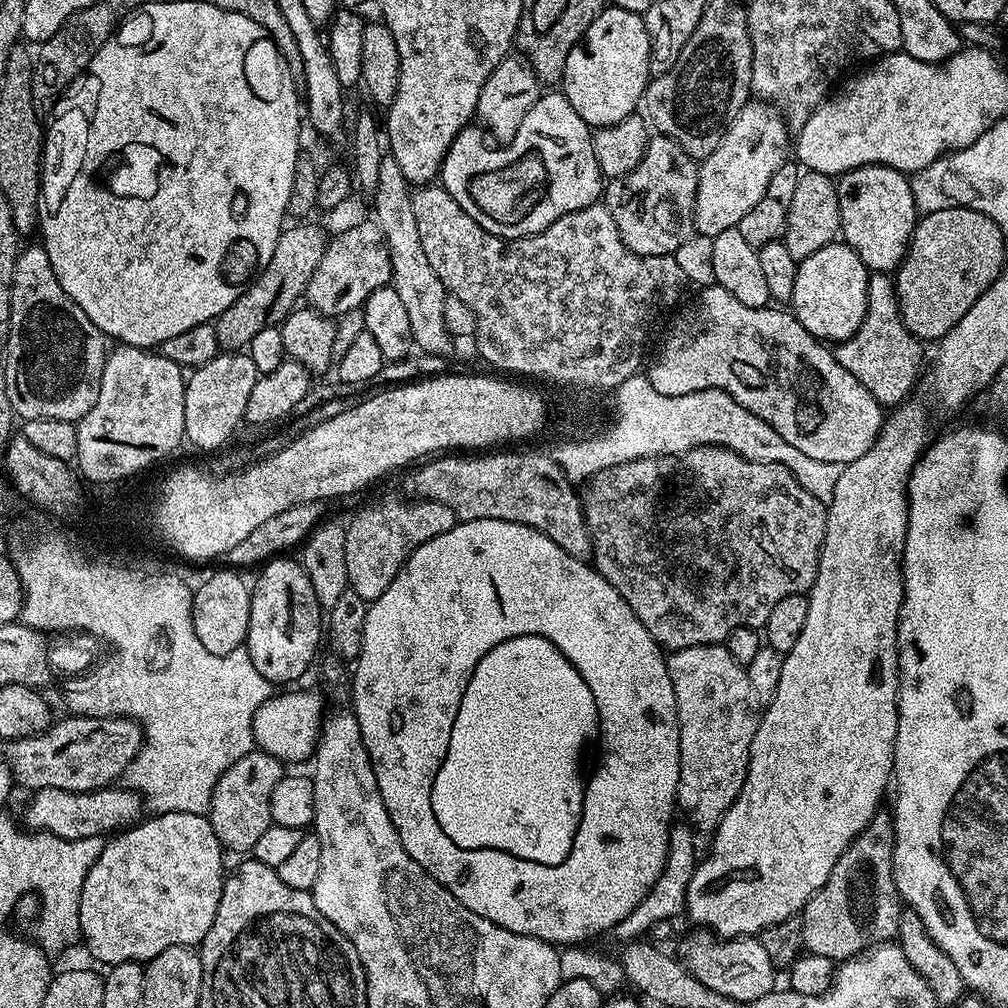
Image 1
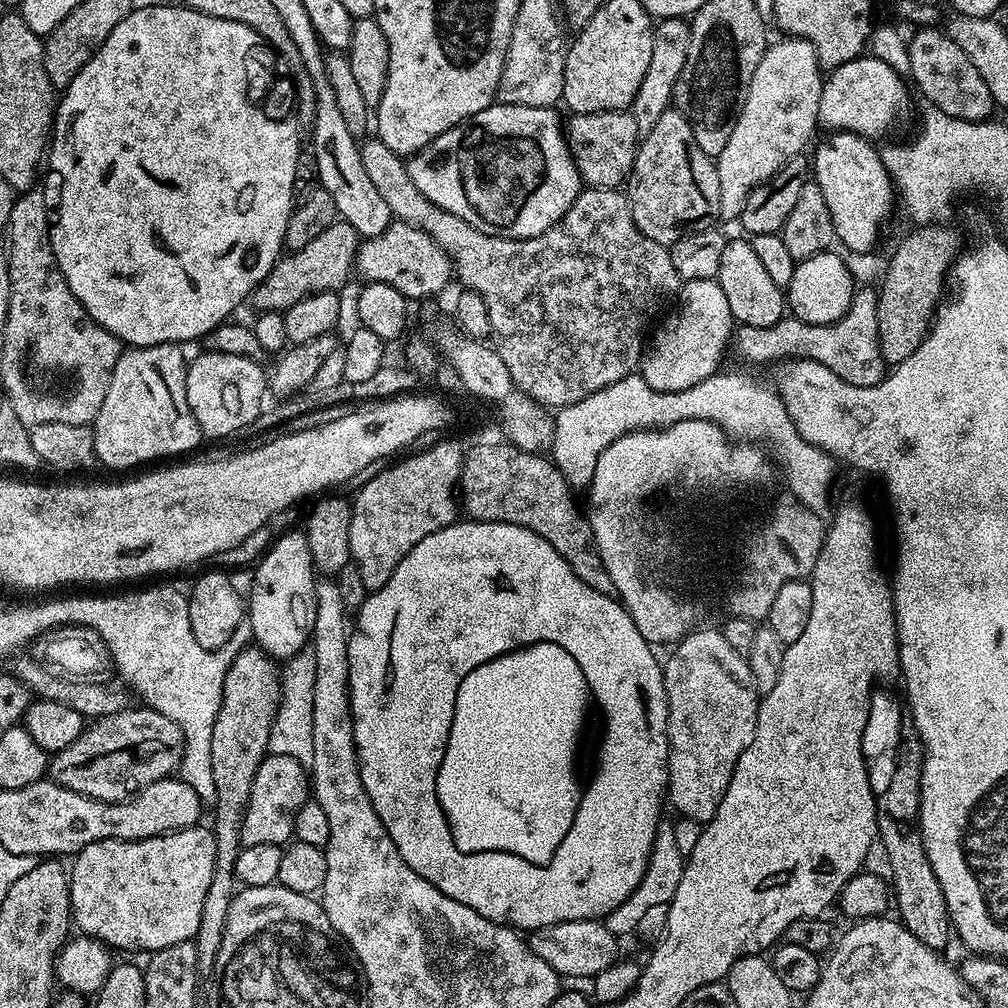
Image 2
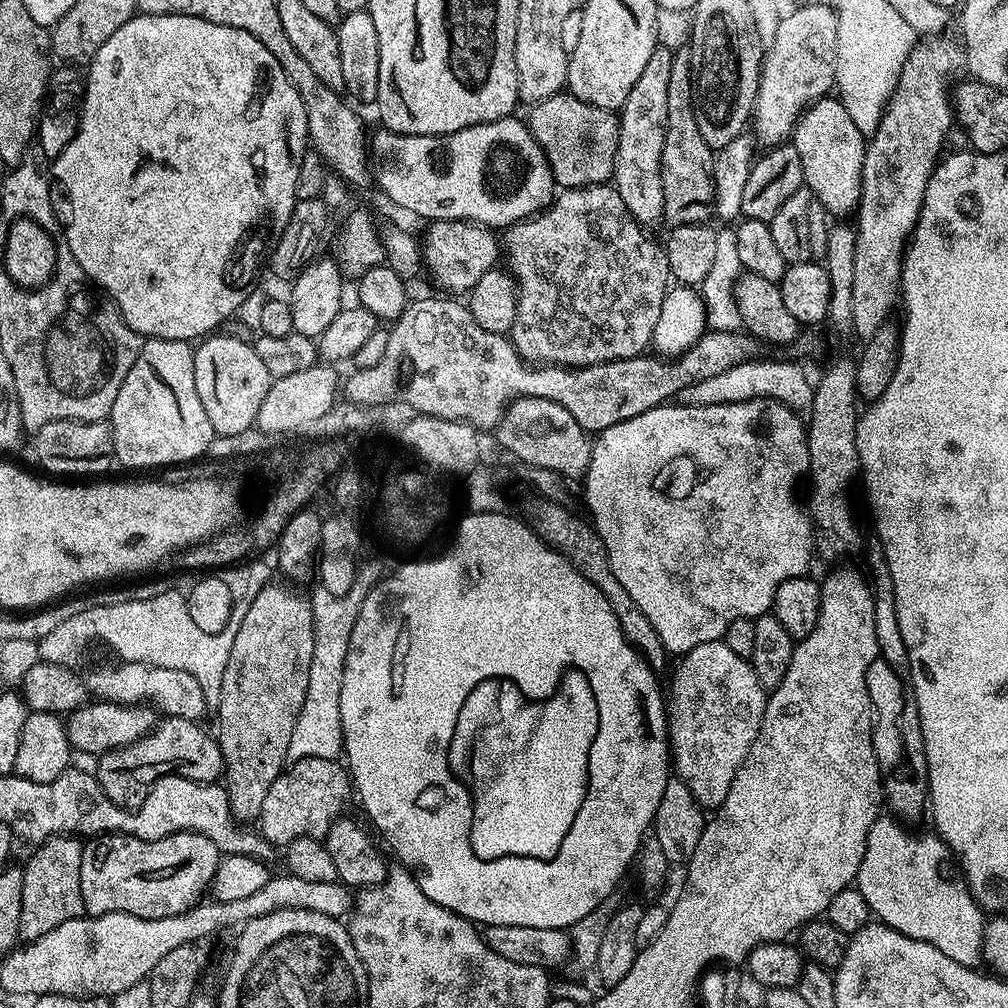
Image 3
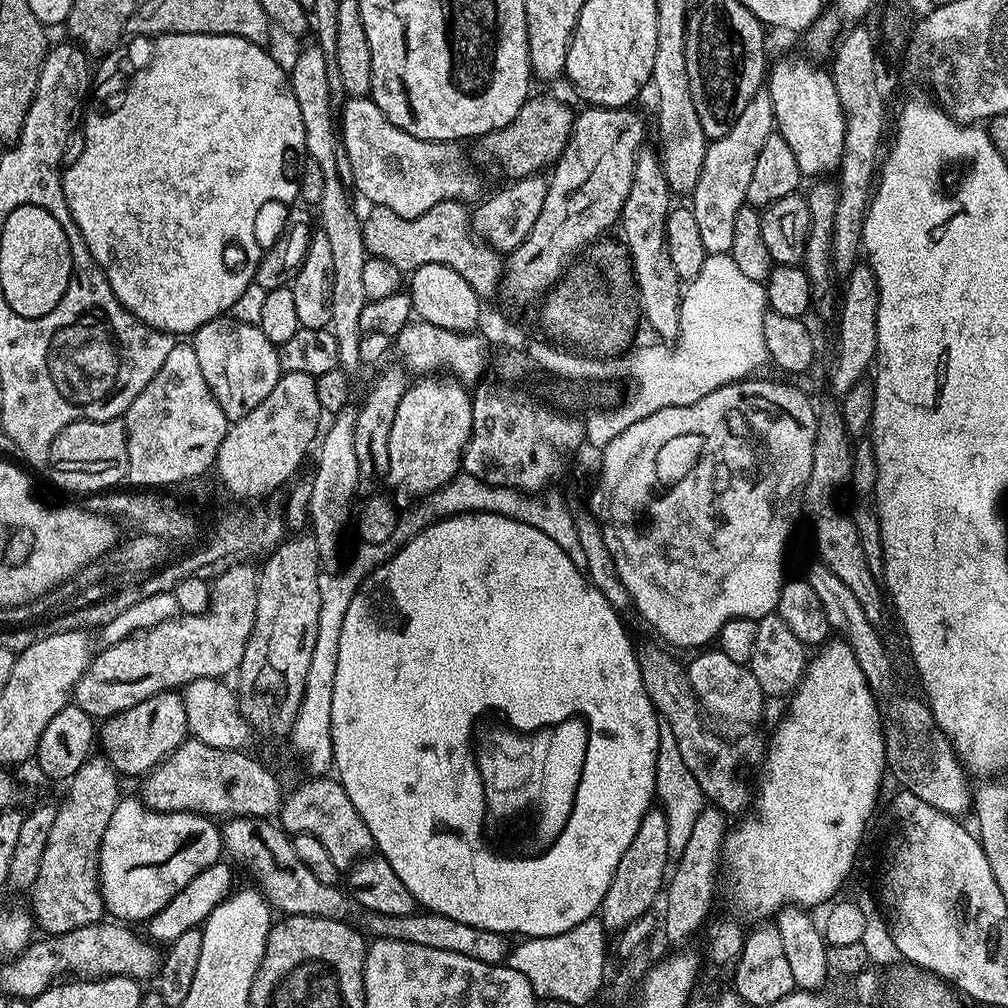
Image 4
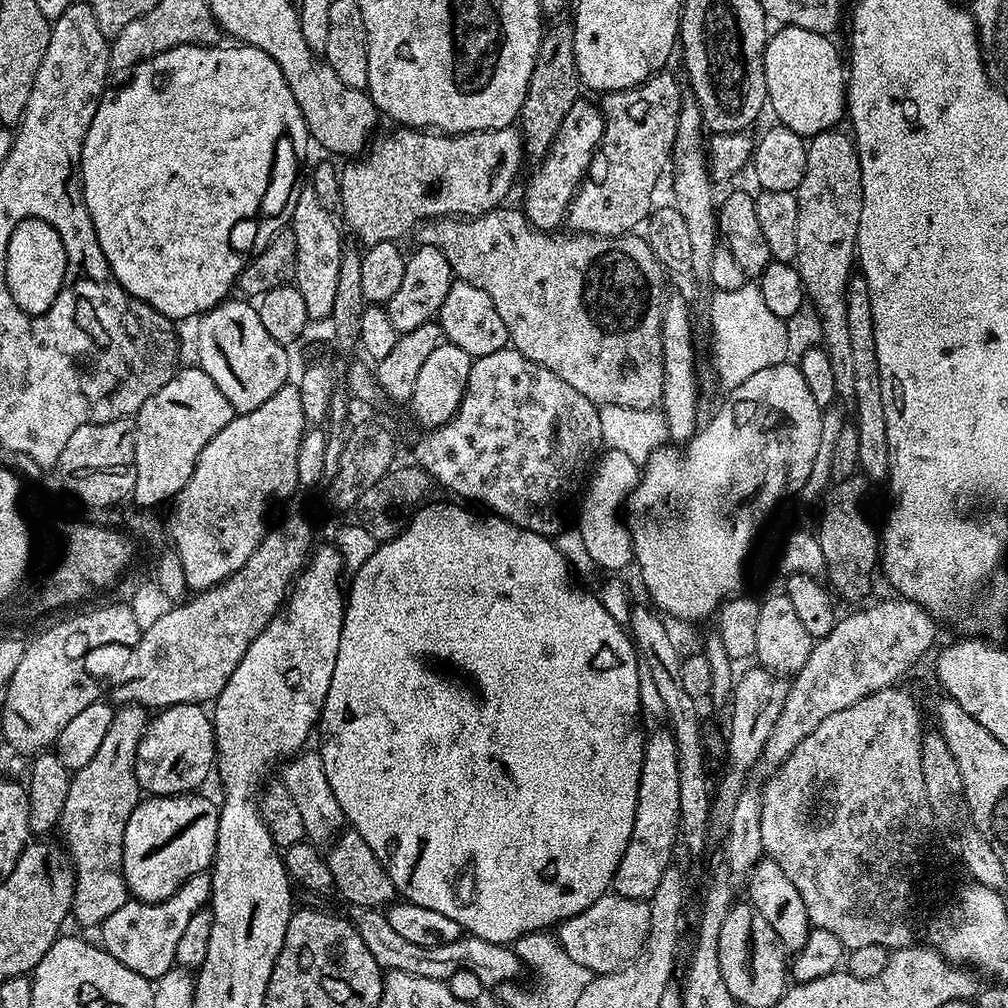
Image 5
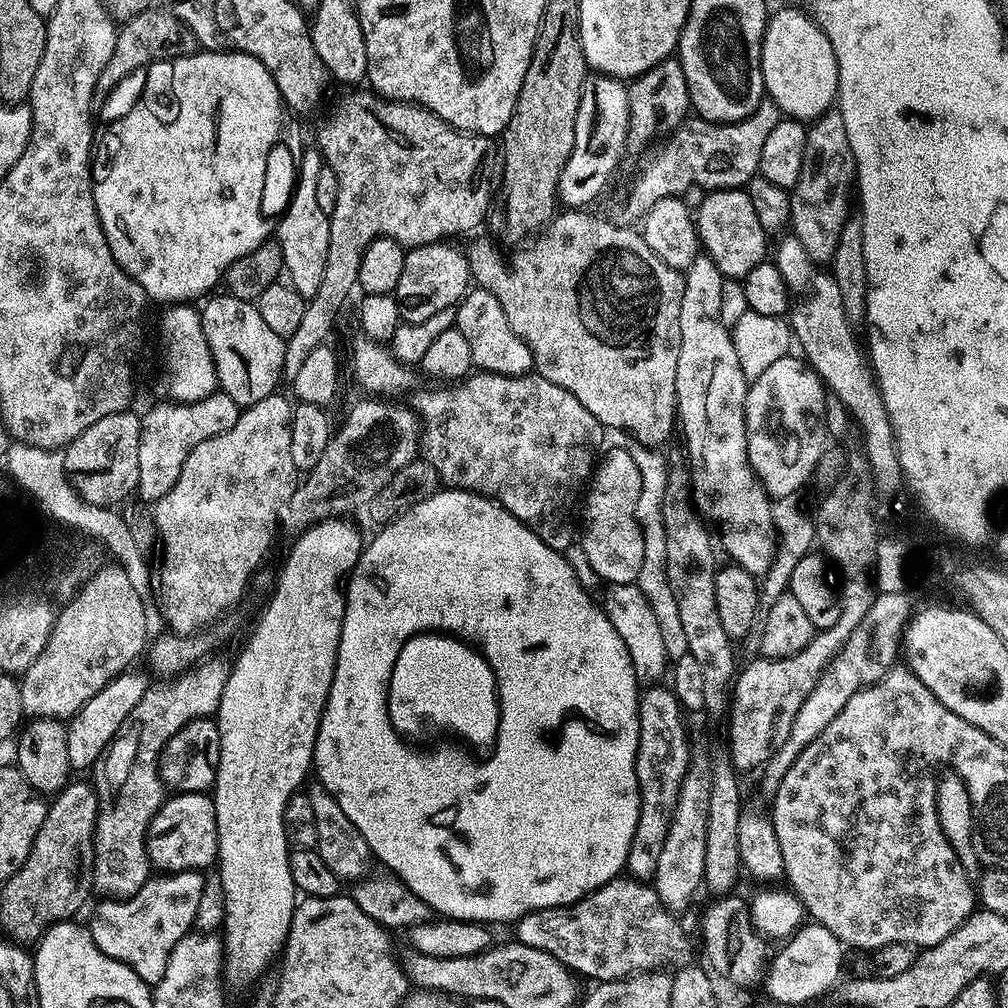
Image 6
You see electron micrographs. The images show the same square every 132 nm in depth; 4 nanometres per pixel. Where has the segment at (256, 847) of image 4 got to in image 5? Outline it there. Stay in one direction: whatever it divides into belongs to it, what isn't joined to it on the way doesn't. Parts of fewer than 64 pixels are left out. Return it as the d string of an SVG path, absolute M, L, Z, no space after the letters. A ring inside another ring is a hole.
M353 907L351 911L352 925L358 930L358 934L362 934L362 942L366 942L374 962L378 962L378 966L385 973L405 972L420 978L448 982L451 981L451 976L456 976L459 972L469 972L484 984L501 986L508 981L515 981L516 975L522 971L521 960L509 945L486 942L477 936L464 934L460 939L446 942L442 946L417 946L416 943L401 938L390 927L388 917L381 909Z

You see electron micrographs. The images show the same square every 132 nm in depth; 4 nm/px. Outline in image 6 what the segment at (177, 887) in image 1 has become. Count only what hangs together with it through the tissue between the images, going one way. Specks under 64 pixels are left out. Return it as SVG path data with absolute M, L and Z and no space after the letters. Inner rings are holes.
M202 792L169 795L148 827L148 859L151 867L164 874L208 870L217 863L217 850L215 799Z

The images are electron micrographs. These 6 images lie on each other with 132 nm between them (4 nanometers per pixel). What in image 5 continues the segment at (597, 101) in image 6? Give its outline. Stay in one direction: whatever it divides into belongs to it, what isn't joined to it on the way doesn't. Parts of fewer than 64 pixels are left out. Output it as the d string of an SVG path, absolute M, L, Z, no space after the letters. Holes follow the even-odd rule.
M581 98L570 106L570 114L562 118L562 126L558 134L554 134L554 142L547 156L539 161L540 169L528 180L528 189L524 192L522 211L528 223L537 232L555 233L559 224L565 223L568 207L579 190L581 182L588 174L592 156L604 133L604 116L599 107L587 98Z

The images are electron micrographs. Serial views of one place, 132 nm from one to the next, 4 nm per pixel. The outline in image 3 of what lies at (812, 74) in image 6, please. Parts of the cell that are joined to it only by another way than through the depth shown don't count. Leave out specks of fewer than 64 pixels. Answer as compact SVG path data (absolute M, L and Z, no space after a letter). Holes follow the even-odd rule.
M821 98L809 104L796 123L794 143L798 158L802 158L804 187L822 202L829 217L844 218L847 212L855 213L860 205L866 137L854 126L843 102L839 98Z

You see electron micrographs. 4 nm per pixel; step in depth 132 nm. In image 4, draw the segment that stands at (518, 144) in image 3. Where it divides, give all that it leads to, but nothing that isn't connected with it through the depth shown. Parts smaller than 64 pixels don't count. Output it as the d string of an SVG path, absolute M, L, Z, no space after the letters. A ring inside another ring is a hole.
M352 98L344 108L342 116L342 152L346 164L352 167L352 176L356 179L356 188L369 201L369 205L381 204L394 214L402 214L402 218L418 218L418 214L426 214L438 202L443 200L459 200L472 202L480 192L480 180L474 173L468 172L468 160L459 143L423 140L414 134L406 134L371 98Z

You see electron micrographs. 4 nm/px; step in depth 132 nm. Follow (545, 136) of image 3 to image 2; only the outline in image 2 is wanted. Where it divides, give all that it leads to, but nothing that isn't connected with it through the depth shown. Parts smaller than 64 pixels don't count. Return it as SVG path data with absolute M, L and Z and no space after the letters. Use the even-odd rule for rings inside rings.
M621 110L619 112L578 112L571 117L572 121L567 121L566 124L566 135L568 138L568 149L572 152L574 158L574 166L578 170L581 181L587 187L590 188L615 188L619 189L621 185L627 181L628 176L632 173L632 167L634 166L634 158L636 157L637 147L642 139L642 133L638 130L638 122L634 122L631 111Z

